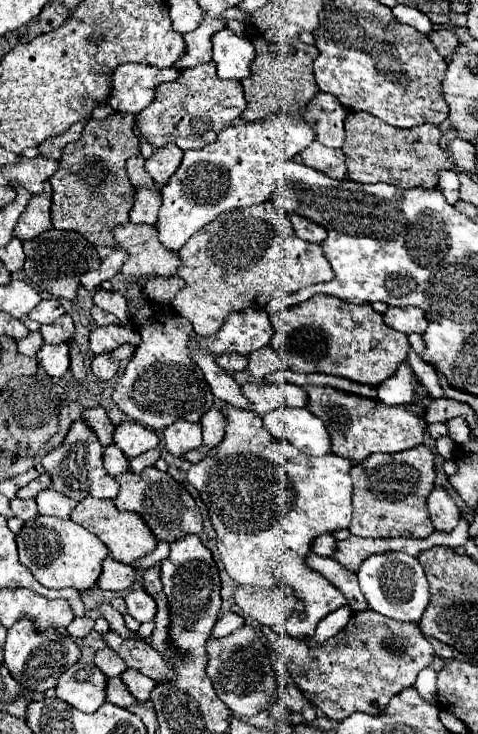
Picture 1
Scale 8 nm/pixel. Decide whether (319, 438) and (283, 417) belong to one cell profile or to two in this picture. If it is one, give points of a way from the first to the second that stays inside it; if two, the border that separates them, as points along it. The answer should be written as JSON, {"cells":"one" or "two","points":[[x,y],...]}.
{"cells":"one","points":[[315,433]]}

